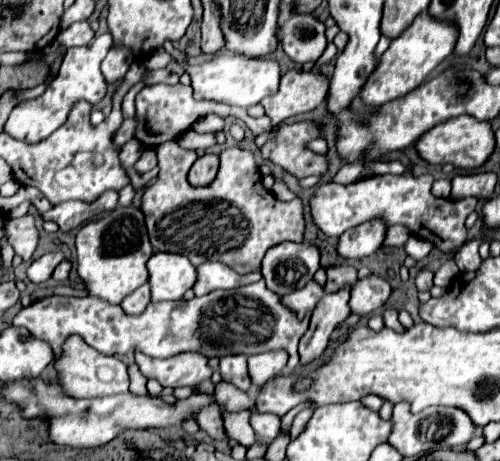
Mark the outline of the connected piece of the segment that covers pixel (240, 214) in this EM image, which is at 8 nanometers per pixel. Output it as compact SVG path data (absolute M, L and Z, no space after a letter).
M170 141L168 145L160 145L160 149L156 149L156 155L158 155L160 173L156 181L144 189L142 205L140 205L154 251L184 255L196 267L206 261L222 261L222 263L228 263L228 267L232 267L240 275L244 275L248 271L260 269L260 261L270 247L284 241L302 243L302 233L304 233L302 201L298 197L290 203L282 203L274 199L274 195L262 187L262 175L250 151L240 149L240 147L230 147L222 151L218 179L214 179L206 187L192 187L188 185L188 179L186 179L192 167L192 161L196 161L198 157L196 151L180 147L178 141Z

